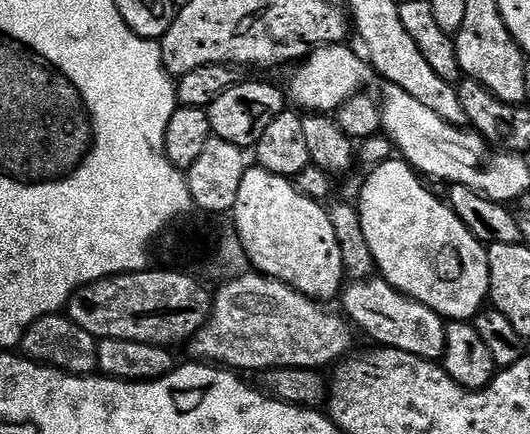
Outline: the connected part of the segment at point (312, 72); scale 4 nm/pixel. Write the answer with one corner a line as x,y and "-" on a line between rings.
339,44
337,46
319,46
307,53
305,57
301,59
298,71
290,78
290,94
288,90
288,98
290,98
295,107
299,111
309,112
311,114
324,114
329,115
331,112
337,111
339,106
342,106
351,98
354,94
365,91
367,89
366,85
370,81
375,81
376,75
368,65
367,59
365,57
353,54
349,50
349,45

